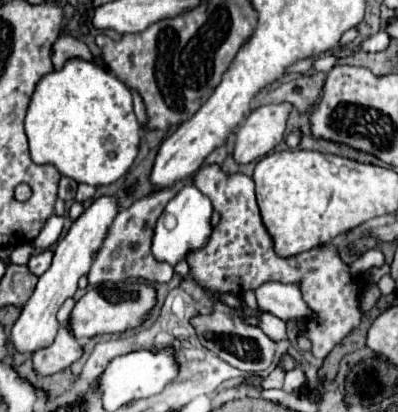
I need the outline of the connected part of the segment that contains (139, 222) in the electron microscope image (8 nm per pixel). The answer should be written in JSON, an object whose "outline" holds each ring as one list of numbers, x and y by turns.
{"outline":[[183,182,175,184,171,190,159,190,155,194,149,194,137,202,133,202,129,208,123,208,109,232,107,232,107,238,103,240,103,250,99,250,89,274,87,274,87,280,91,286,97,286,97,284,103,284,103,282,121,282,121,280,127,280,127,278,145,278,147,282,169,282,171,276,173,276,173,268,169,264,163,264,163,262,157,262,151,254,151,236,153,236,153,228,155,228,155,222,159,218,159,214,163,212,165,204,181,190]]}

